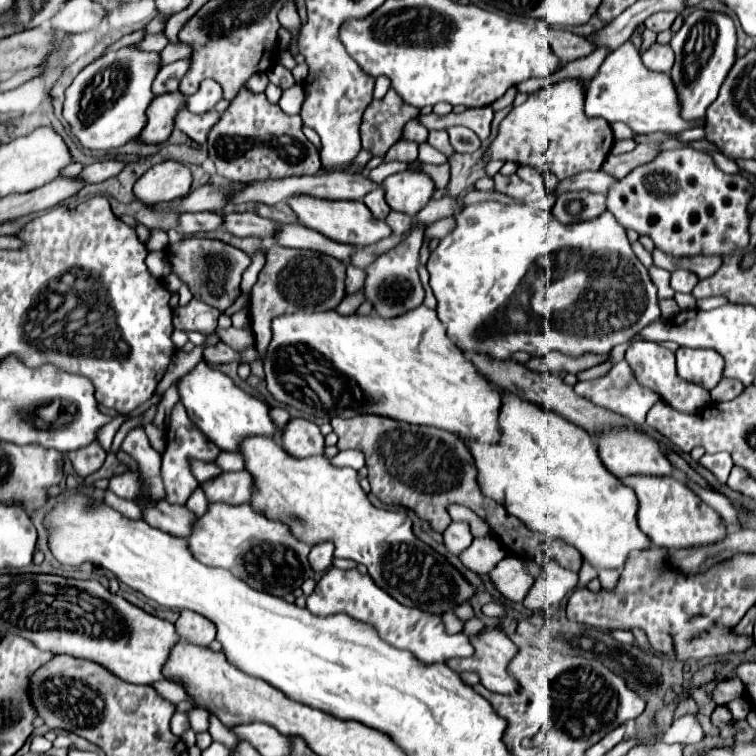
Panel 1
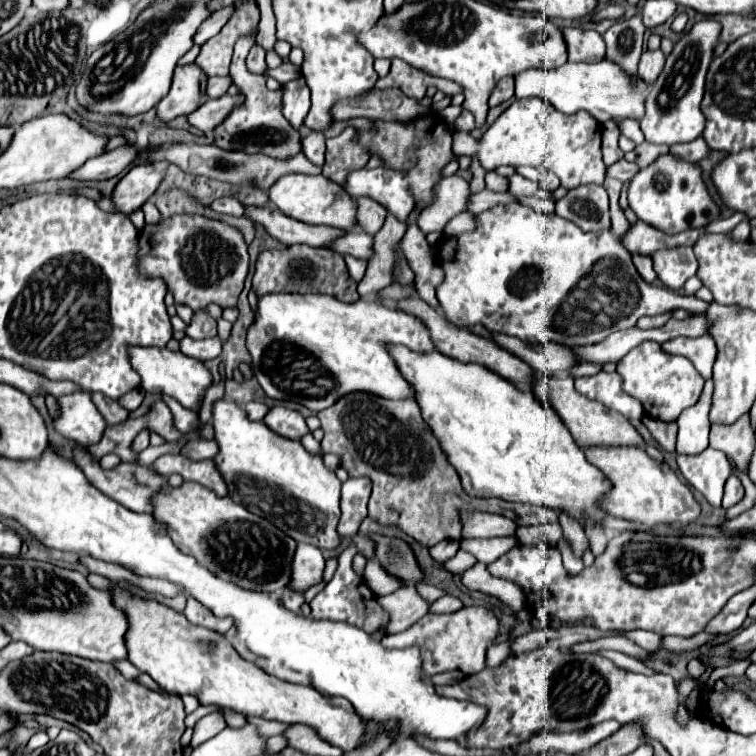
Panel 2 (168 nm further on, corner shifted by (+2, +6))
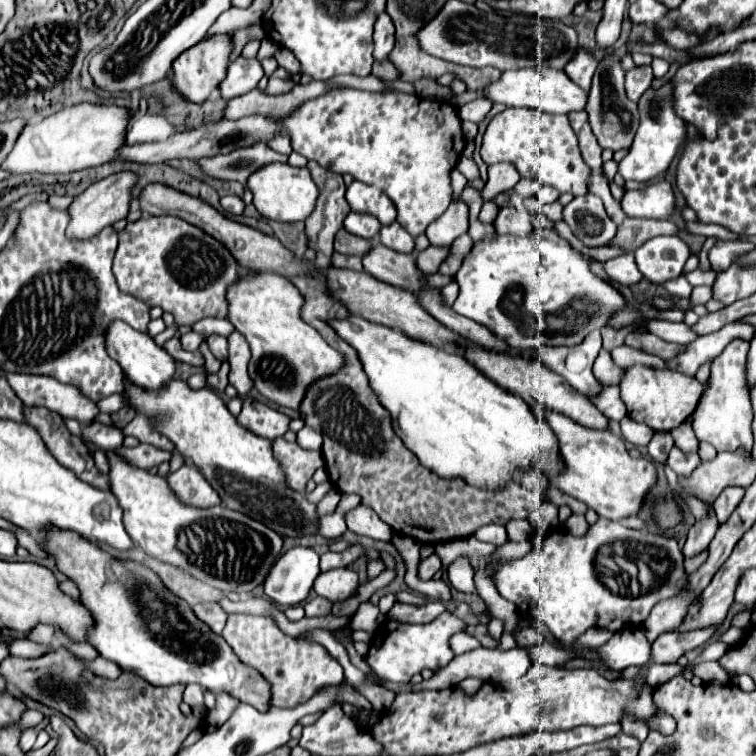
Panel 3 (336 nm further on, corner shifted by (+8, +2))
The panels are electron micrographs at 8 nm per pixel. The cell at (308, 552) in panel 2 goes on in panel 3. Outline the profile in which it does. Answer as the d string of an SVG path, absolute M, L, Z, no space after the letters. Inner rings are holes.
M309 547L285 551L265 579L265 593L279 605L291 607L307 599L319 575L319 555Z

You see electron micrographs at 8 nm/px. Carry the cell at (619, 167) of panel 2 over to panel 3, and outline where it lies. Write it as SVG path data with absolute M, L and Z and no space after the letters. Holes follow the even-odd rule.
M665 83L659 91L655 89L645 91L645 95L639 101L639 113L641 113L641 125L639 125L639 131L635 135L631 149L619 163L619 173L623 175L623 179L647 183L655 179L659 173L663 173L673 161L673 157L679 153L679 149L683 147L687 139L687 125L673 111L671 83Z

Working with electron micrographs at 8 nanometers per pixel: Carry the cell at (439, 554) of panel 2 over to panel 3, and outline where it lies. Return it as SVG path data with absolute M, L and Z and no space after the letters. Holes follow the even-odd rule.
M433 553L433 555L429 555L427 559L423 559L423 561L419 563L417 575L419 575L421 579L431 579L439 569L441 569L441 561L439 561L439 557Z

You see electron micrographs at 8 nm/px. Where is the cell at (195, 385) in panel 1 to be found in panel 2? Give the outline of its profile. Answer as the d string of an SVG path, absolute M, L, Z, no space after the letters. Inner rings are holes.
M131 347L129 355L131 355L131 365L141 375L141 387L145 391L155 393L155 395L169 395L177 399L183 407L191 411L199 411L207 389L213 385L213 375L203 363L183 353L173 353L169 349L155 349L155 347L153 349L151 347L149 349Z

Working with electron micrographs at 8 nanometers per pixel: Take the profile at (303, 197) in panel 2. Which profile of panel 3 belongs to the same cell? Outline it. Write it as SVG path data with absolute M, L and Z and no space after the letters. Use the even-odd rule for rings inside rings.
M273 163L265 165L265 169L257 169L257 173L249 177L247 189L253 193L253 205L257 211L273 221L305 221L315 209L319 193L307 167L291 167L287 163Z

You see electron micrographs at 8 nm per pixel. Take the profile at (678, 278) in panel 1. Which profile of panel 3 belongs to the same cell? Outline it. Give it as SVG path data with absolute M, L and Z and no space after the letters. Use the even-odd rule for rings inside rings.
M661 235L645 241L645 245L637 247L633 255L645 279L651 283L663 283L681 275L691 251L687 243L681 241L681 237Z

